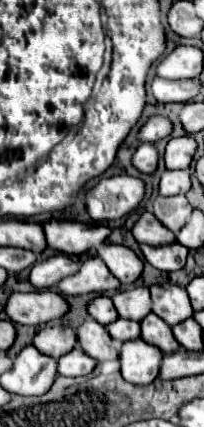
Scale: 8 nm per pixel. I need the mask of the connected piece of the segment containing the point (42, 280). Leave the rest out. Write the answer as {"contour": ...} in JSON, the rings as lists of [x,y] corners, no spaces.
{"contour":[[[56,253],[56,255],[36,263],[30,269],[28,279],[36,289],[48,289],[48,287],[54,287],[62,277],[74,275],[76,271],[78,271],[78,265],[68,255]]]}

